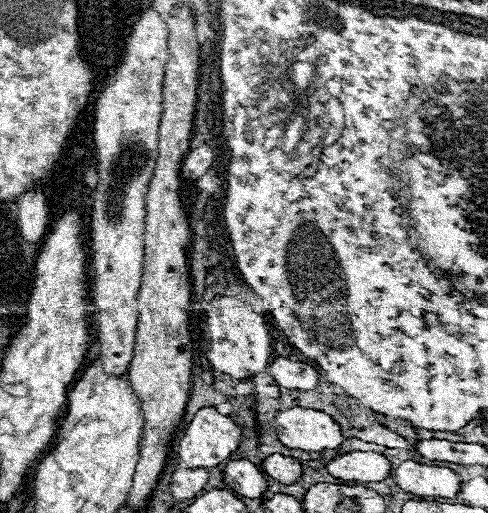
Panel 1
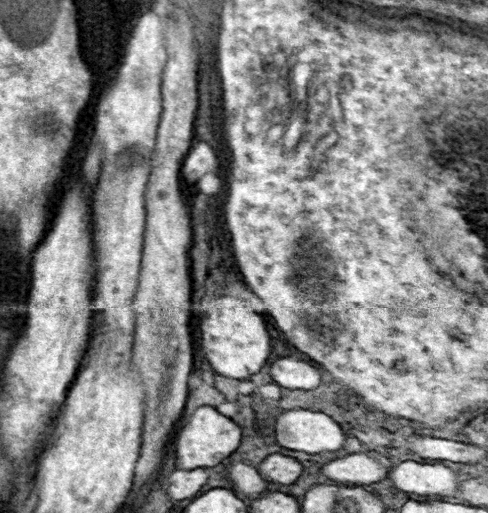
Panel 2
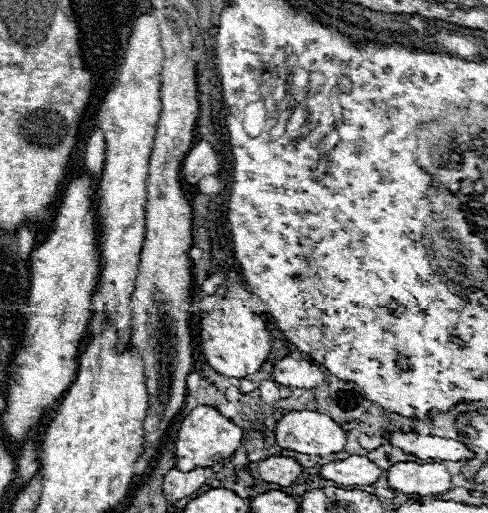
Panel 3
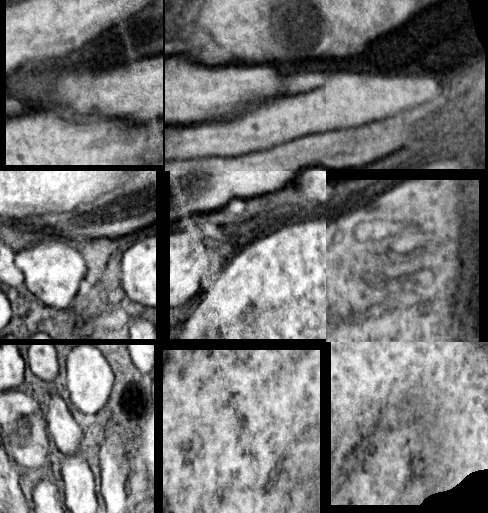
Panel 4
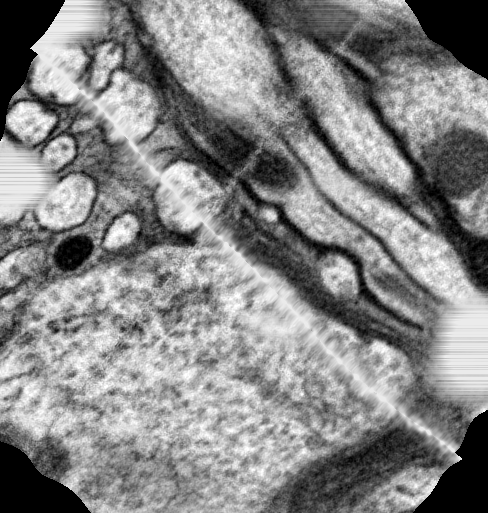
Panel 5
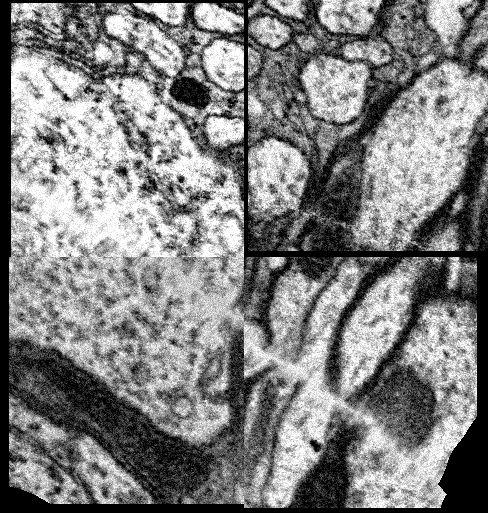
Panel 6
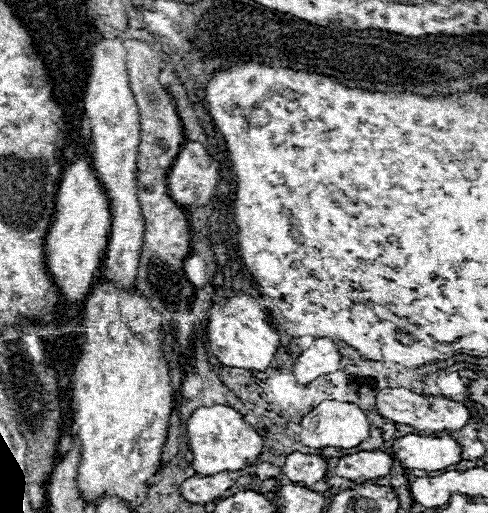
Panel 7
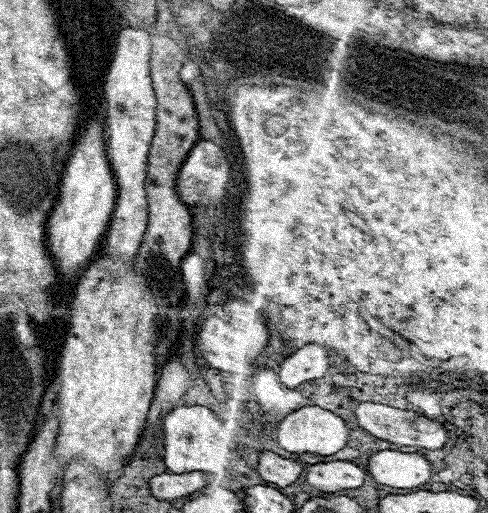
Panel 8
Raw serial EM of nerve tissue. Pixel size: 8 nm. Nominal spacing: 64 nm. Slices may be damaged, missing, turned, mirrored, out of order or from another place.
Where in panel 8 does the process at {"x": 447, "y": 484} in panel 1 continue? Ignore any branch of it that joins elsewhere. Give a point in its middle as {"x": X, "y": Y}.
{"x": 391, "y": 469}

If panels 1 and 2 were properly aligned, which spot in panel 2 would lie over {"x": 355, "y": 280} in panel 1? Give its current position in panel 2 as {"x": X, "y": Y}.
{"x": 355, "y": 280}

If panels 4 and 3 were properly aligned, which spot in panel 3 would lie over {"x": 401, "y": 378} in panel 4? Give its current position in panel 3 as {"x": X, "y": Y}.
{"x": 416, "y": 154}

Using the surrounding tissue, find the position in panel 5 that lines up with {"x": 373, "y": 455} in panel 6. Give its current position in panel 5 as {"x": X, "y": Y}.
{"x": 478, "y": 205}

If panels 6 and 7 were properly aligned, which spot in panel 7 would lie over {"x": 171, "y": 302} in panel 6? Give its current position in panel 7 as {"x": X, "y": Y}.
{"x": 303, "y": 174}

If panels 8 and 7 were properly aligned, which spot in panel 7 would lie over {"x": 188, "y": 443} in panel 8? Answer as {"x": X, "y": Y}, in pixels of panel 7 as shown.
{"x": 213, "y": 445}

